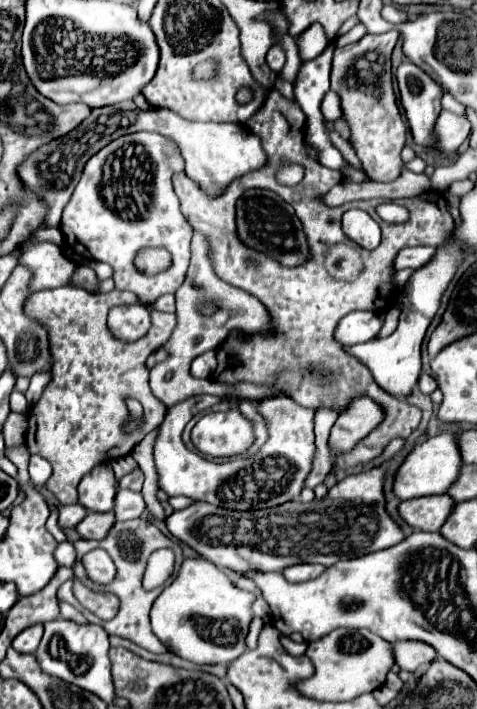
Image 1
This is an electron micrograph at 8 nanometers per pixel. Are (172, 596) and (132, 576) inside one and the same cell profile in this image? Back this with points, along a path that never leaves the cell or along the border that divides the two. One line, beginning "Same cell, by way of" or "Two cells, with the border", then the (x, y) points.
Two cells, with the border (167, 651), (166, 645), (162, 644), (160, 639), (152, 632), (149, 615), (154, 600), (162, 593), (163, 587), (168, 587), (175, 580), (185, 558)

